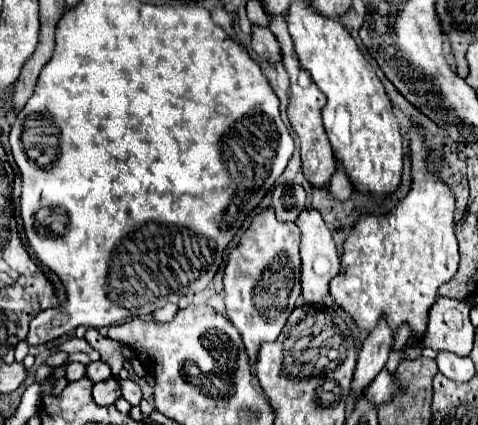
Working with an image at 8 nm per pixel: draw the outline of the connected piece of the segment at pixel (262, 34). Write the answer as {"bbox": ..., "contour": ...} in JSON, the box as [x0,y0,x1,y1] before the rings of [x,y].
{"bbox":[252,26,282,66],"contour":[[[260,26],[252,28],[252,50],[272,66],[282,62],[280,44],[268,28],[260,28]]]}

